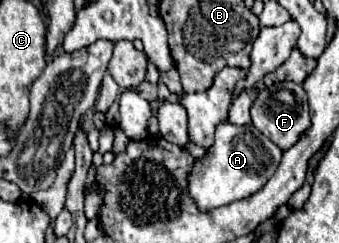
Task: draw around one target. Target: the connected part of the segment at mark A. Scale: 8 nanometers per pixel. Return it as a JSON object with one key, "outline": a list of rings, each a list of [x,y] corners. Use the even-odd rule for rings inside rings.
{"outline":[[[221,122],[215,130],[215,142],[207,148],[207,154],[189,168],[187,188],[201,212],[211,212],[219,206],[243,200],[259,192],[267,180],[275,174],[281,162],[281,150],[265,138],[255,126],[235,126]]]}

